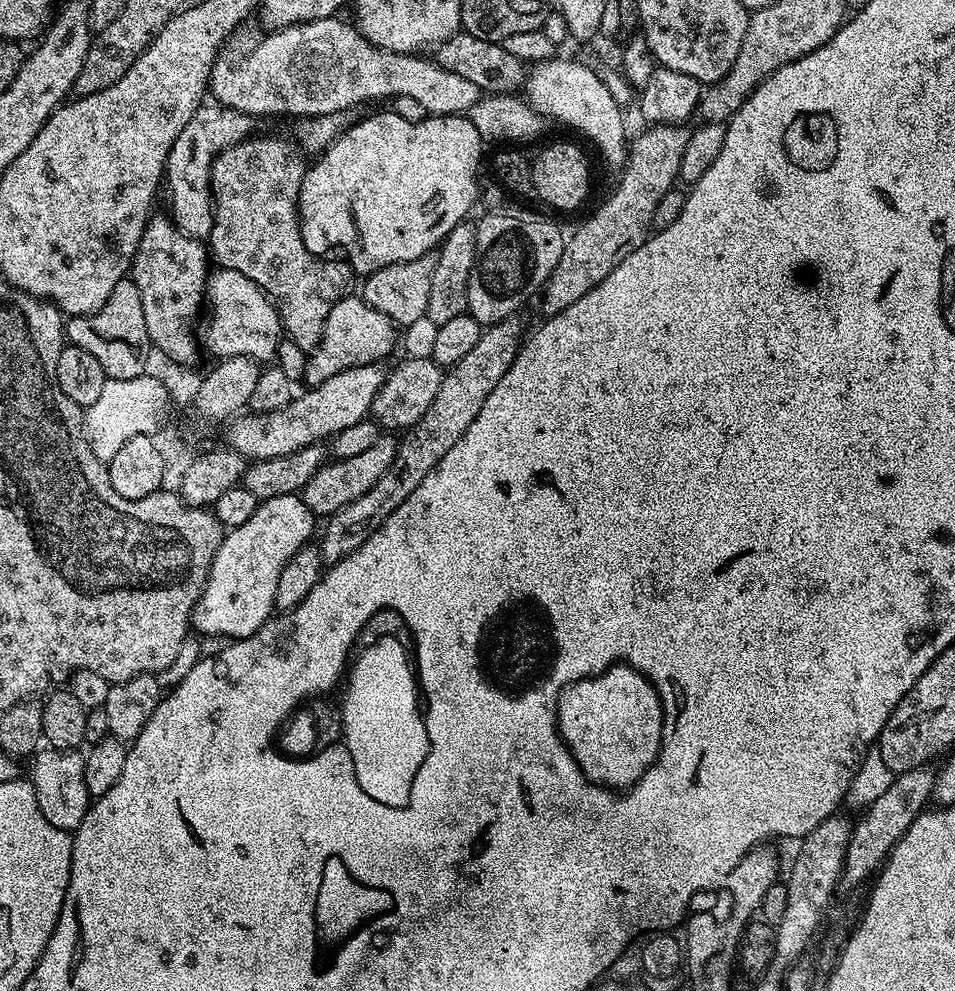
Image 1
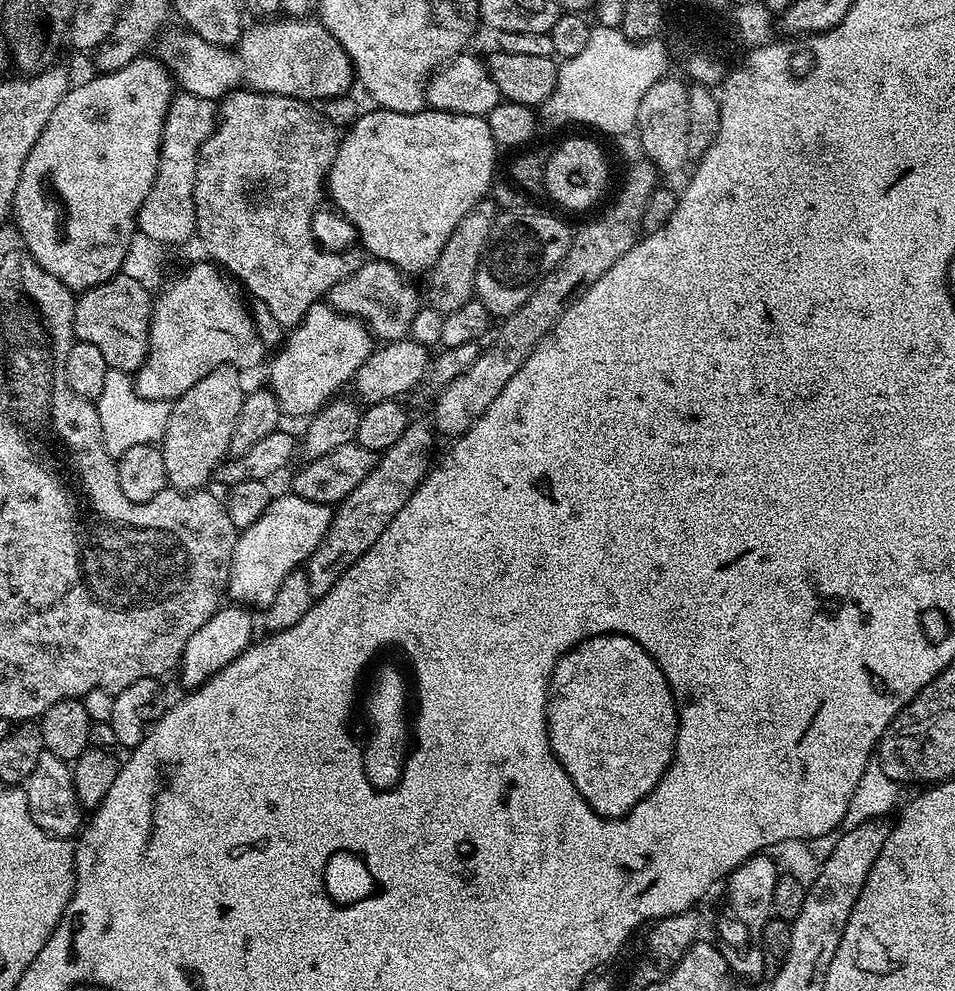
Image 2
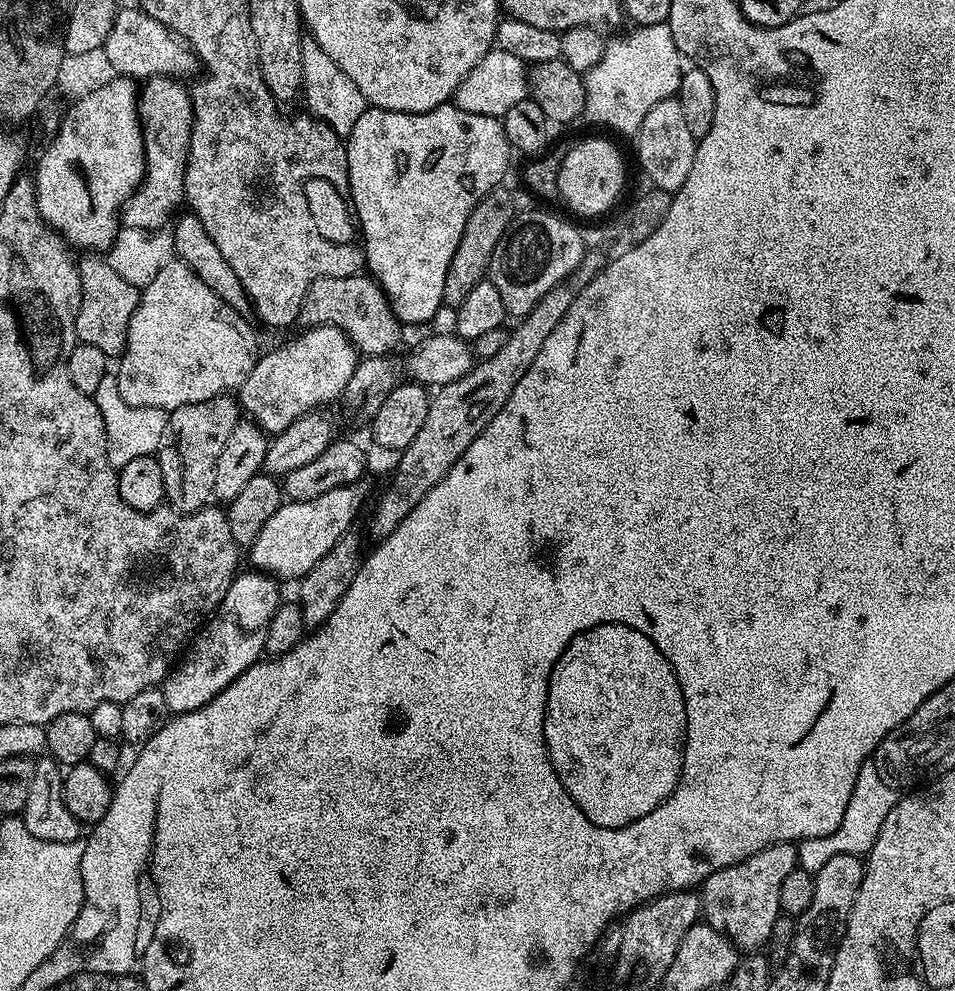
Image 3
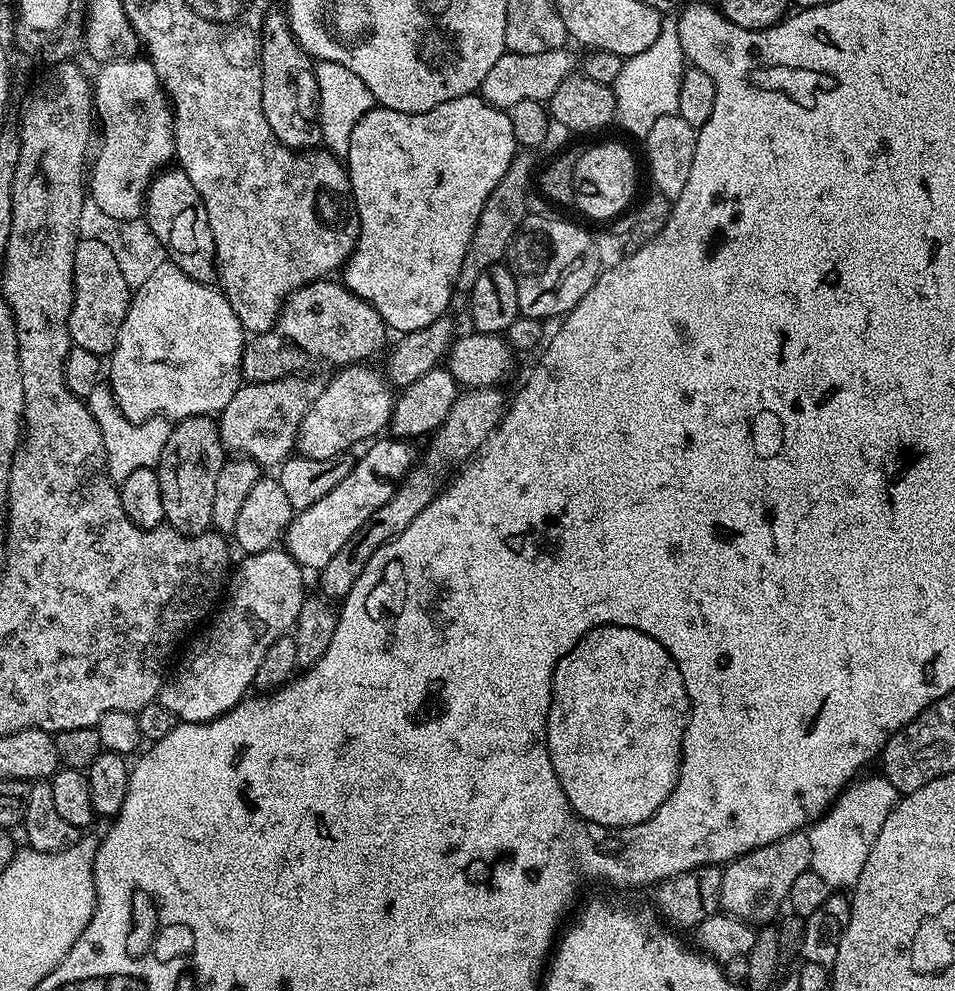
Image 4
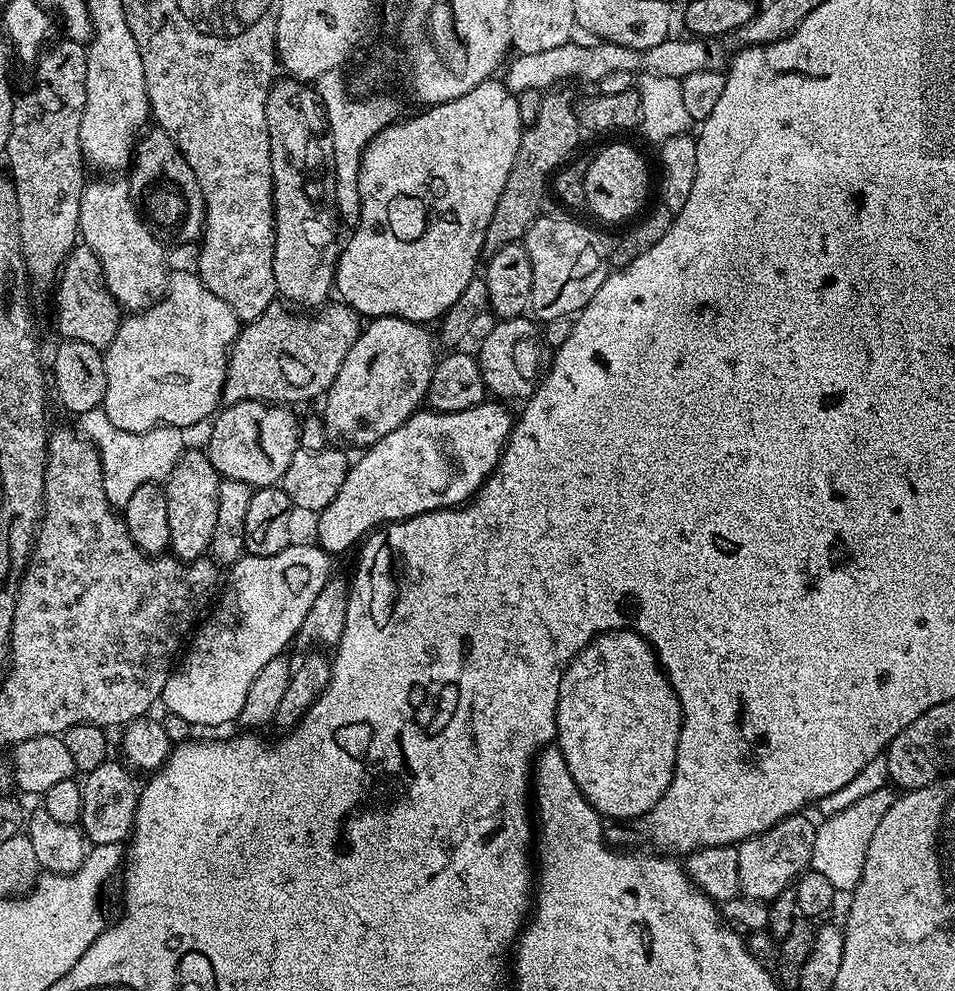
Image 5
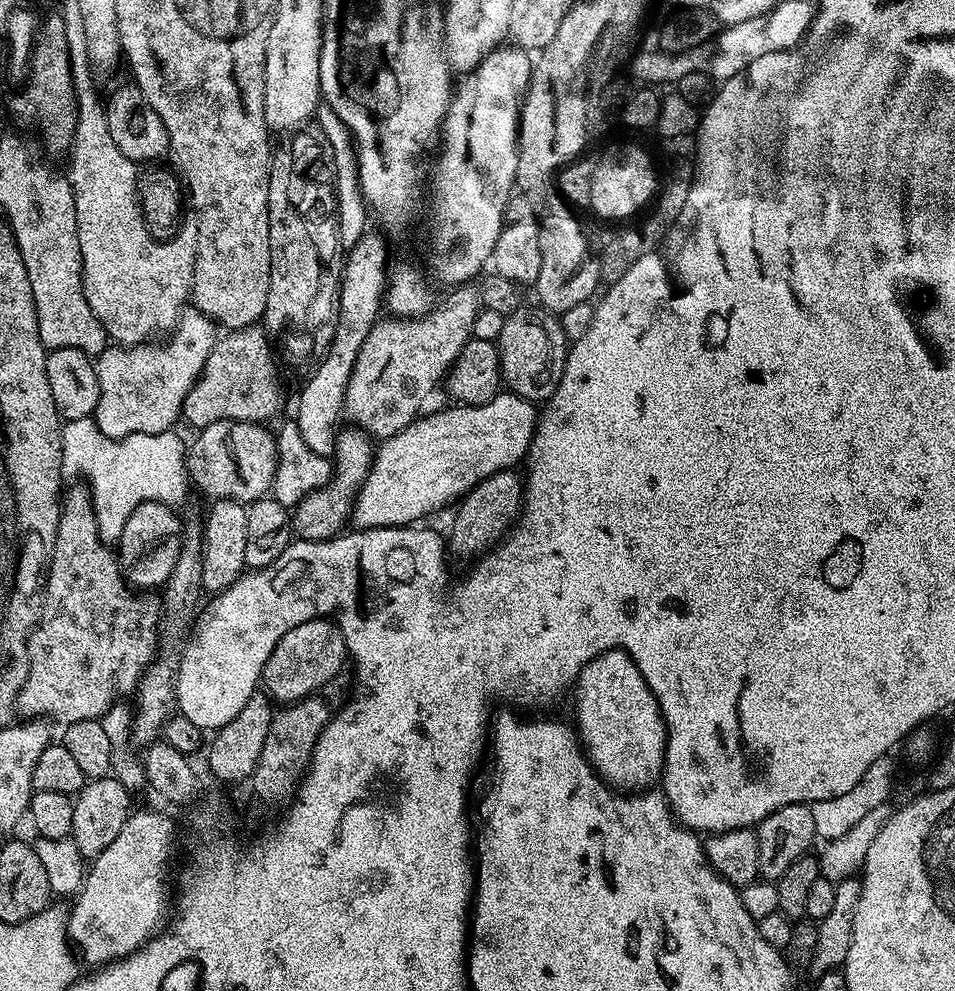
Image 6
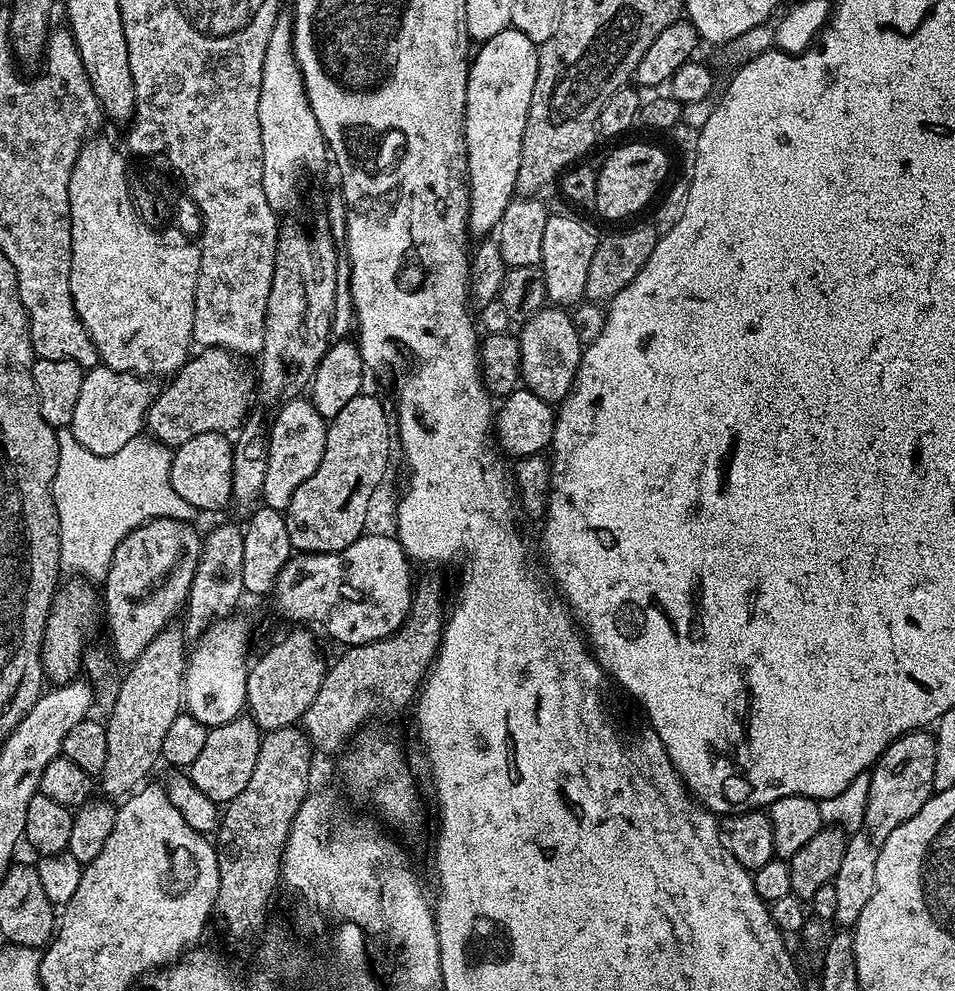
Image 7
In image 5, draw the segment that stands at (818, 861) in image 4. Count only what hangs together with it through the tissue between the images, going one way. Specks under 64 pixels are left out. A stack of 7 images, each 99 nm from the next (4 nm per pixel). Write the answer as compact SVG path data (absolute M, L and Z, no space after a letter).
M884 786L854 802L832 816L823 819L816 827L814 854L811 855L811 869L825 875L838 892L855 891L865 868L866 852L883 815L896 801L897 793L890 786Z

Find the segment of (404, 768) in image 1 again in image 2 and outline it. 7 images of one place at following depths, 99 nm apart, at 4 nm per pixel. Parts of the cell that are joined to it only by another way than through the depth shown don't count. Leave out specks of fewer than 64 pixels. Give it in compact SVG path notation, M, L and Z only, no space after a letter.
M384 668L377 674L368 696L368 720L372 723L372 733L368 745L365 743L362 748L364 772L374 788L395 788L410 751L410 720L404 717L404 676L398 669Z

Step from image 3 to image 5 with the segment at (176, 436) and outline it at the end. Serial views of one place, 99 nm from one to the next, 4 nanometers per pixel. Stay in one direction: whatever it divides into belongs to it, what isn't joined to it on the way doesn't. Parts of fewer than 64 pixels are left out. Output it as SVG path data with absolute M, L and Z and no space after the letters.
M189 447L178 458L162 487L166 494L166 514L170 518L171 555L181 562L201 559L211 549L218 518L218 486L222 477L214 470L207 451Z

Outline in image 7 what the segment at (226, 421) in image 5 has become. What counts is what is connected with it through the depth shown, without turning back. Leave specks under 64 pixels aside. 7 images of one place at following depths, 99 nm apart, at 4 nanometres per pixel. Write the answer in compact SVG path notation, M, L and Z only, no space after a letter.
M223 432L198 434L198 438L190 438L190 442L175 445L170 466L174 494L178 494L178 498L186 498L186 502L201 513L229 507L232 499L232 449L233 441Z

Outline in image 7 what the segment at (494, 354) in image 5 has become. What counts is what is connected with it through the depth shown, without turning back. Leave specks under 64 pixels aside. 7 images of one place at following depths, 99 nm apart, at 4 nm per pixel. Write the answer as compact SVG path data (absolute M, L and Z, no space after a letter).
M545 306L533 314L518 332L520 341L520 379L523 387L538 394L550 405L559 405L572 390L580 368L582 345L571 315L563 307Z

